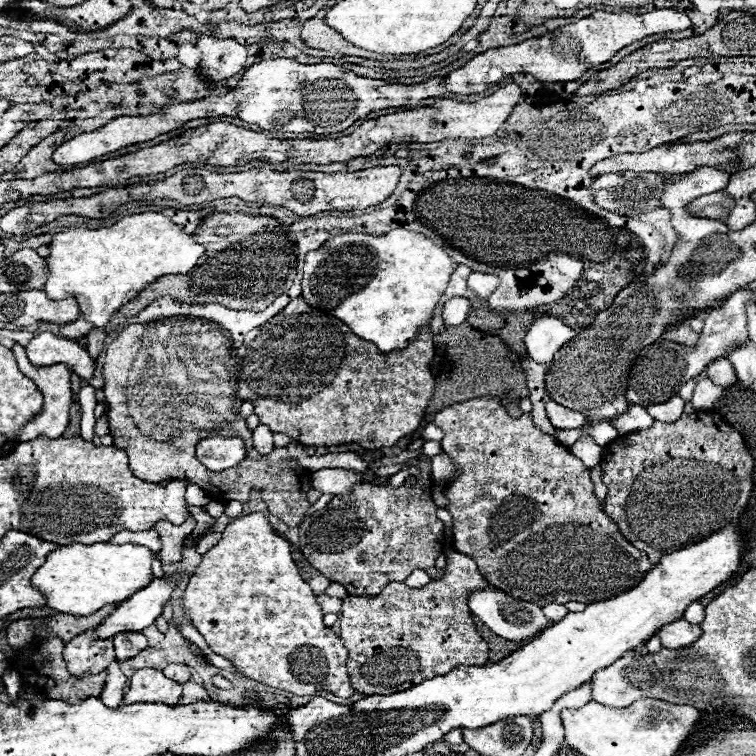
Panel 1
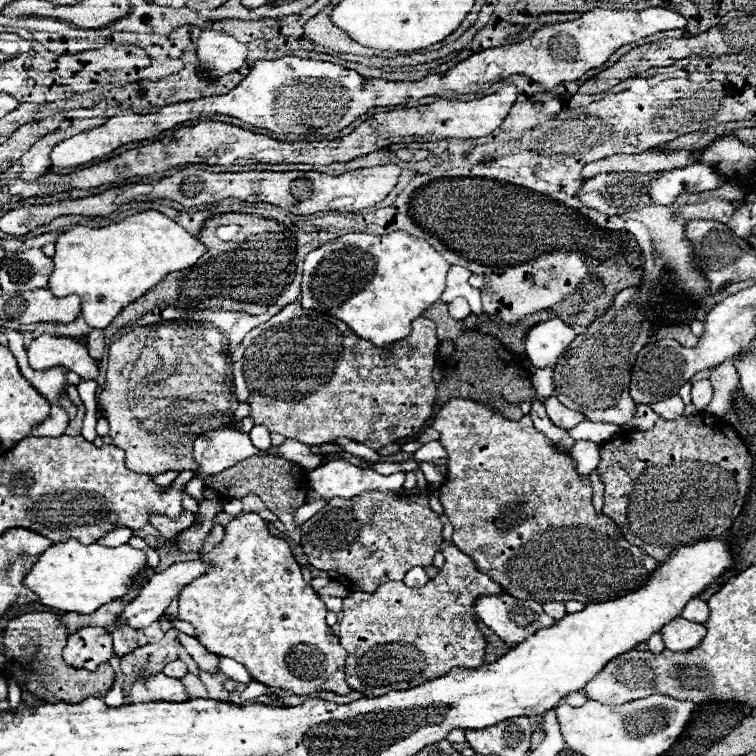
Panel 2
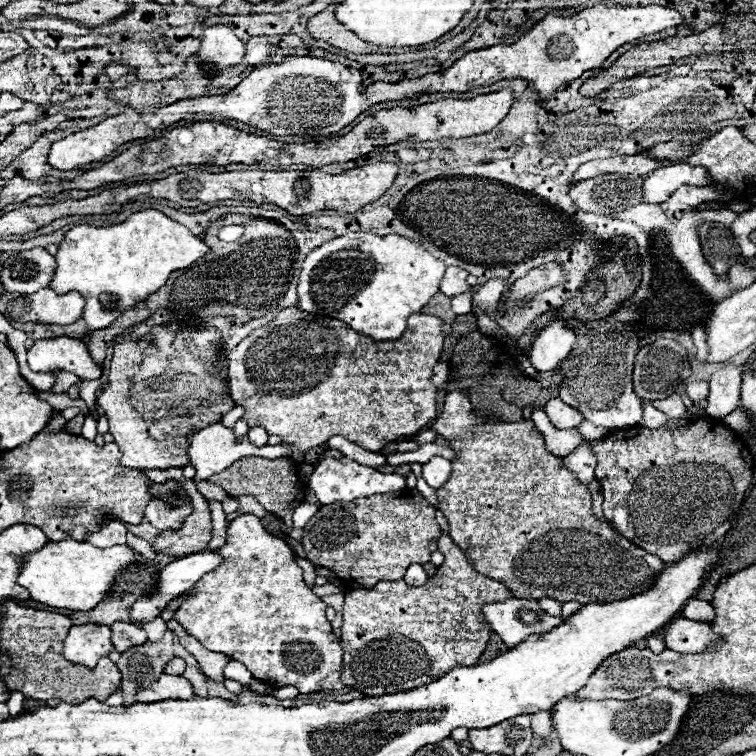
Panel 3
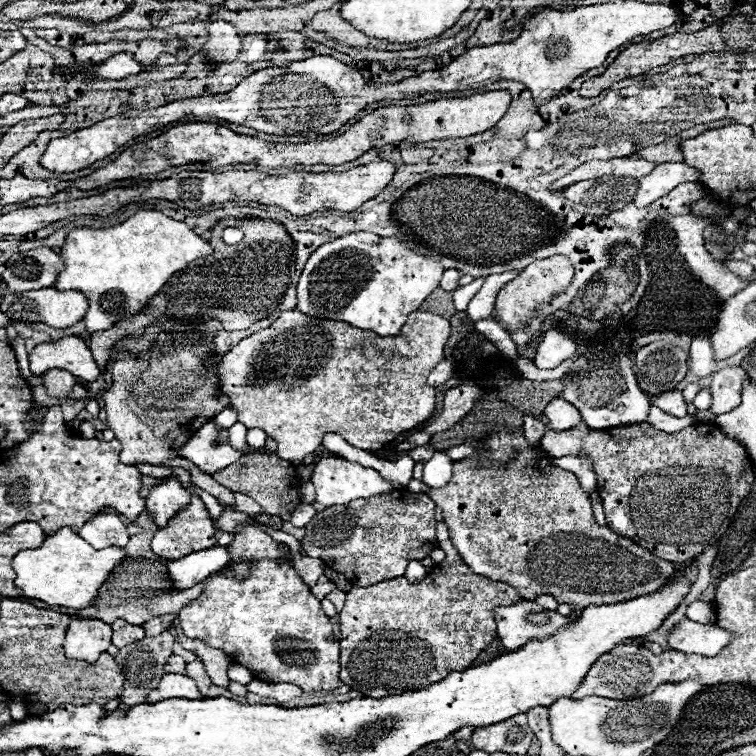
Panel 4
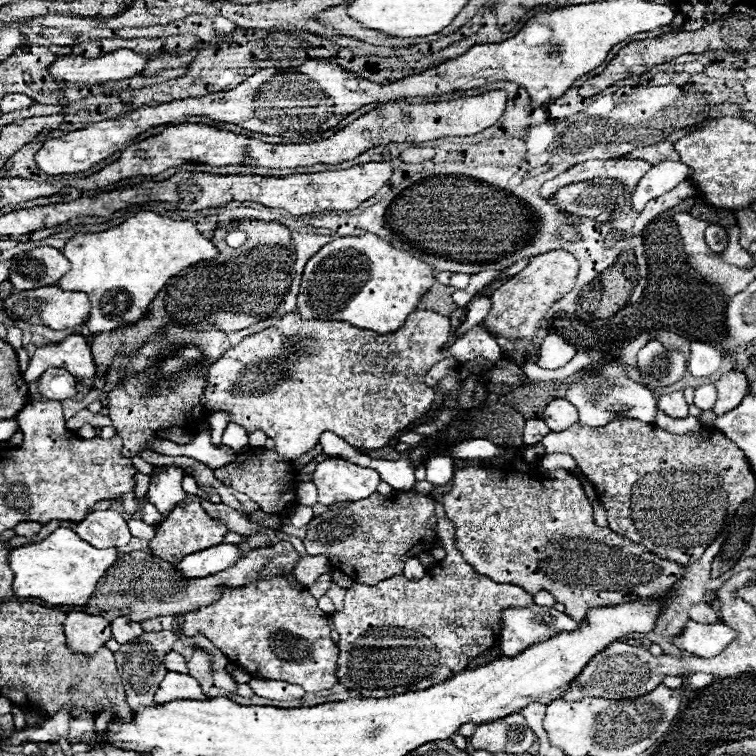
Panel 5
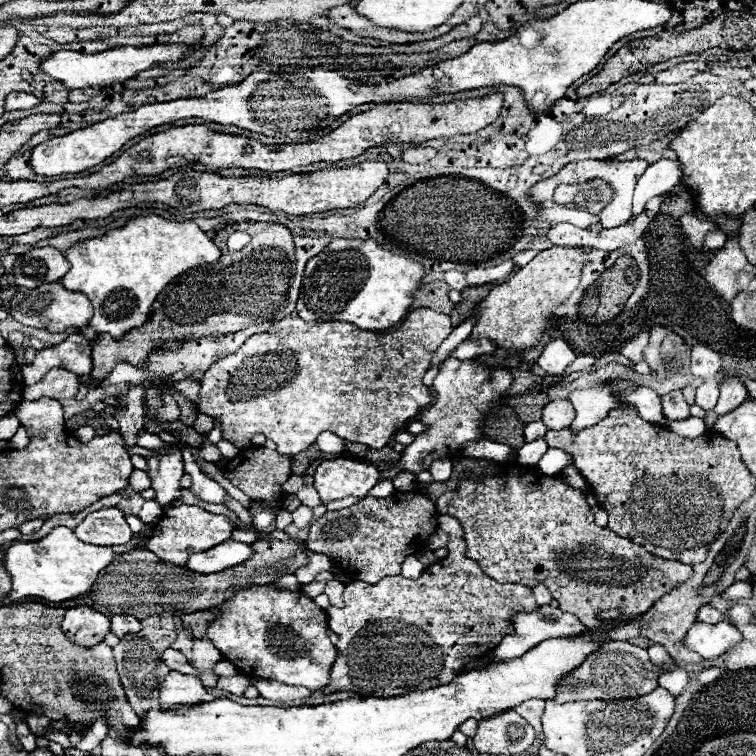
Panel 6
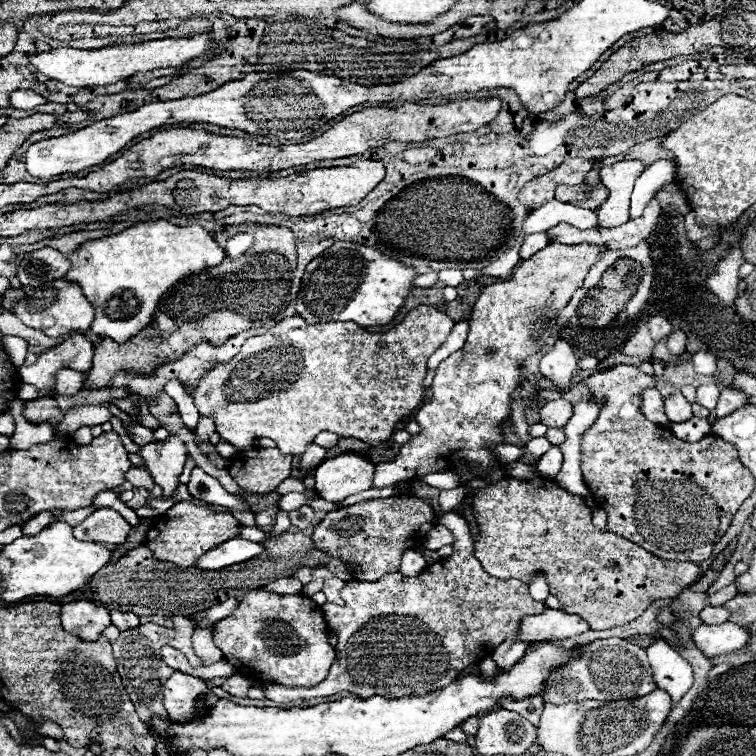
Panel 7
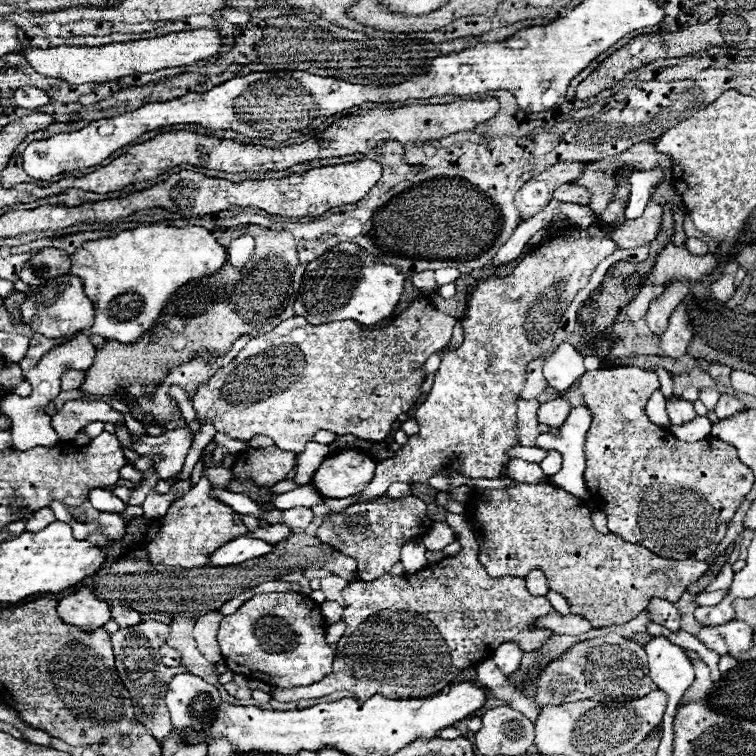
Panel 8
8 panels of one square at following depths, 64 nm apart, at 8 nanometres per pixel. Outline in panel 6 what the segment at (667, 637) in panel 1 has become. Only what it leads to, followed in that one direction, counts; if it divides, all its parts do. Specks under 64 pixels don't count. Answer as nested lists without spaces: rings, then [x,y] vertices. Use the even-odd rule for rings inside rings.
[[[694,622],[694,626],[690,628],[684,640],[684,644],[690,650],[698,652],[702,658],[708,660],[726,654],[726,650],[734,648],[740,642],[742,642],[742,634],[730,622],[720,622],[720,624]]]

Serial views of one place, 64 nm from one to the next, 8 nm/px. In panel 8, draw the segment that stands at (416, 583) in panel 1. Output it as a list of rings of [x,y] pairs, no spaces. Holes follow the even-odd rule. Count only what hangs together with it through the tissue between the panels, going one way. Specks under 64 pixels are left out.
[[[414,538],[412,542],[406,542],[402,546],[402,564],[408,574],[414,574],[428,566],[424,554],[426,554],[426,546],[422,544],[420,538]]]

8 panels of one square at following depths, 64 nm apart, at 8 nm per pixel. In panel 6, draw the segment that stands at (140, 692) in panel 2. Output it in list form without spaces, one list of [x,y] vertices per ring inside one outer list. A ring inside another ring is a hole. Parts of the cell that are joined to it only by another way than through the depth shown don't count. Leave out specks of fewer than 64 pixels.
[[[172,670],[160,686],[162,708],[192,706],[192,704],[210,702],[210,700],[214,700],[214,696],[202,686],[200,678],[196,676],[186,676]]]

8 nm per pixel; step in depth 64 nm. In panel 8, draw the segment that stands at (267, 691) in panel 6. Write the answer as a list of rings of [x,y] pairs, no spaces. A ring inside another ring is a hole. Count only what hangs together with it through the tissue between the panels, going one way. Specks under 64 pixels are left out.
[[[448,514],[446,524],[456,532],[462,550],[456,556],[444,558],[434,566],[426,566],[416,574],[402,574],[402,576],[384,574],[382,578],[372,582],[362,582],[362,580],[350,582],[342,590],[346,600],[346,608],[342,612],[342,620],[346,622],[346,632],[338,640],[332,674],[328,674],[324,680],[312,686],[296,686],[288,690],[274,688],[272,690],[274,700],[298,702],[302,698],[322,698],[336,690],[352,692],[358,702],[366,702],[374,694],[382,694],[392,700],[424,698],[452,684],[452,680],[474,662],[482,662],[490,658],[490,654],[504,642],[514,642],[522,646],[522,652],[534,652],[540,650],[550,636],[554,636],[554,632],[534,632],[536,630],[534,622],[542,618],[542,614],[554,612],[548,598],[532,596],[526,590],[524,578],[516,578],[516,576],[490,578],[478,560],[478,542],[470,530],[466,516]]]

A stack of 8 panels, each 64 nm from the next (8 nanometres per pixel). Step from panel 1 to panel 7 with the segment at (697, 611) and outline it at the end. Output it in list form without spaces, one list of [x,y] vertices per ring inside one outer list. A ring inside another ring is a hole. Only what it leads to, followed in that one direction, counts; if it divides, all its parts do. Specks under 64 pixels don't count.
[[[706,606],[698,616],[700,616],[700,620],[704,624],[722,624],[722,622],[726,622],[730,618],[730,614],[732,612],[726,606],[716,606],[716,608]]]

